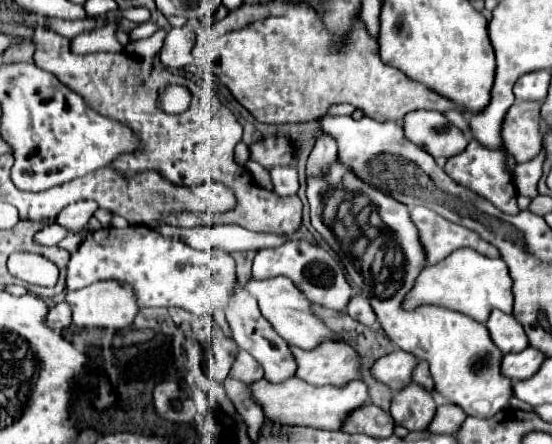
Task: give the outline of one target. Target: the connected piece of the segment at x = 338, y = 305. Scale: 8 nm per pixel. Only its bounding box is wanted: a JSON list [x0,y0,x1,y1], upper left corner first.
[252,239,352,311]

